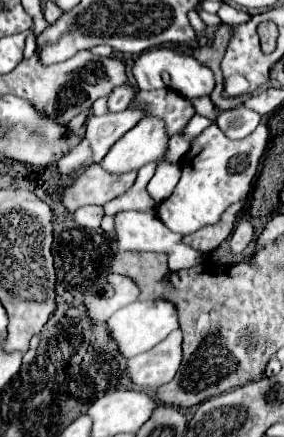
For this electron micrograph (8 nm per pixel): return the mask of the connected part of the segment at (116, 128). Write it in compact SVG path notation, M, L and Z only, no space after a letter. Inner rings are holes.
M125 109L119 113L107 113L101 117L91 115L87 119L85 137L91 141L93 161L101 163L107 151L121 139L131 127L135 127L145 117L143 109Z

